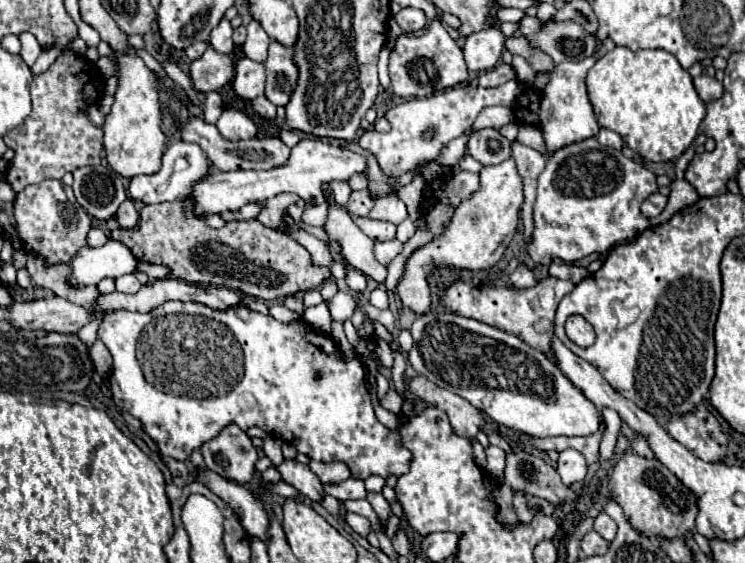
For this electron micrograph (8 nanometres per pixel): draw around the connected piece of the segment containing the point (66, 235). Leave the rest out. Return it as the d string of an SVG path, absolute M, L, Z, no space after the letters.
M46 179L22 189L22 193L18 193L14 199L14 217L22 247L28 253L44 259L46 265L70 265L74 253L78 253L82 247L88 247L86 235L92 229L92 217L86 213L86 209L82 209L82 205L78 205L72 187L58 179Z

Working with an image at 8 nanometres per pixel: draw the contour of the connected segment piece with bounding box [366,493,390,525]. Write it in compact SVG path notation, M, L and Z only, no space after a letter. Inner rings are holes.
M368 493L366 499L368 499L370 505L374 507L374 511L378 513L380 523L384 525L384 523L388 521L388 517L390 517L390 503L382 497L382 493L380 493L380 495L378 495L378 493Z

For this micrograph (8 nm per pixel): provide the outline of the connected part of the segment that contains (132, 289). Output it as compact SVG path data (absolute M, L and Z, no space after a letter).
M132 273L116 279L116 291L120 291L120 293L138 293L140 287L142 287L142 283Z

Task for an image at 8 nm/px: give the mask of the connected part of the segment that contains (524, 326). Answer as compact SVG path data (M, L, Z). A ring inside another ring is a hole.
M546 277L530 289L514 289L514 287L478 289L478 287L468 285L466 281L456 281L452 287L444 291L444 305L462 317L472 317L476 321L482 321L492 327L504 329L512 335L518 335L528 345L546 353L548 359L556 361L550 351L550 341L554 335L554 313L562 297L568 295L572 289L574 289L574 283L562 281L556 277Z

